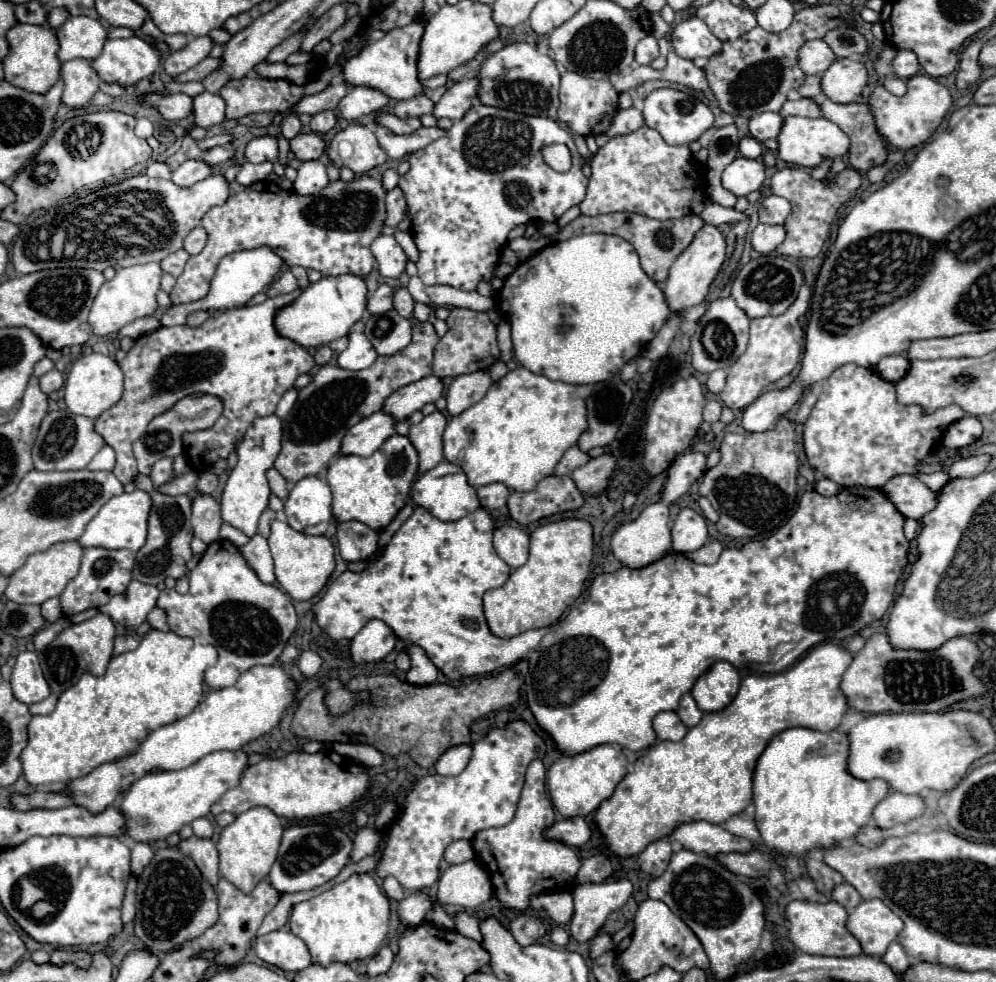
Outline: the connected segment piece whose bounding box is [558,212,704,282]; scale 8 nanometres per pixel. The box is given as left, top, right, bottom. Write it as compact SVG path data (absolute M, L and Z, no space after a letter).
M614 212L614 214L600 214L600 216L584 216L580 214L576 220L572 220L570 224L566 224L560 232L560 240L568 240L572 236L580 236L580 234L590 234L590 232L604 232L604 234L616 234L620 238L624 238L626 242L630 242L638 256L640 256L640 264L644 268L644 272L654 280L654 282L664 282L668 278L668 270L672 266L672 262L682 254L682 250L692 242L694 234L704 226L704 220L696 214L692 216L684 216L678 220L652 220L648 216L642 214L630 214L630 212Z

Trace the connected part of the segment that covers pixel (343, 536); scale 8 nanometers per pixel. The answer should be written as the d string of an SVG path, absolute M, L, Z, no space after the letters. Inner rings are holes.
M356 520L338 524L338 550L346 562L370 558L378 550L378 532Z

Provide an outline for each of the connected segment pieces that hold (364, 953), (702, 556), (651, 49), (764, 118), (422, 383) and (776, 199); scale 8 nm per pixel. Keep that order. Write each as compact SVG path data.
M352 874L346 882L332 886L320 896L292 908L290 930L304 940L312 962L328 966L332 962L352 962L372 958L388 934L390 902L370 874Z
M710 540L702 548L698 548L694 552L686 552L684 556L698 564L714 564L720 558L720 554L722 554L722 544L718 540Z
M648 34L636 46L636 62L638 64L650 64L654 58L658 58L658 42L652 34Z
M762 112L760 116L752 116L750 120L750 132L756 140L776 138L784 126L784 118L776 112Z
M430 374L418 382L412 382L400 390L396 390L388 400L384 402L384 412L394 416L394 420L404 420L412 412L422 410L424 404L436 402L444 394L444 384L438 376Z
M770 194L760 202L760 210L758 210L760 222L762 224L784 224L790 210L792 206L788 204L788 200L784 200L782 196Z

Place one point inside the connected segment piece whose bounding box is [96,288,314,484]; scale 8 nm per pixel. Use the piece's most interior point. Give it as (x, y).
(238, 355)

